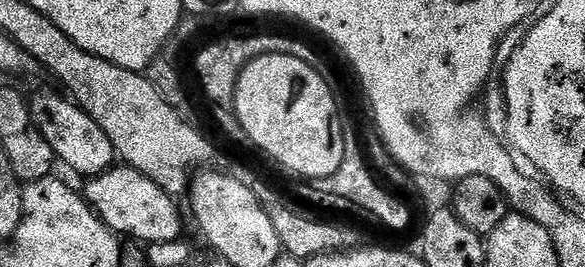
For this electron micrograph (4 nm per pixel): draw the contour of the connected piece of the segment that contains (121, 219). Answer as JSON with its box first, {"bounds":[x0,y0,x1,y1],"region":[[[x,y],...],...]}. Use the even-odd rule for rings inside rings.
{"bounds":[85,166,183,245],"region":[[[112,166],[99,176],[86,181],[85,199],[96,216],[120,237],[132,236],[135,240],[144,240],[144,245],[173,242],[183,233],[183,220],[179,217],[176,197],[165,194],[157,182],[149,182],[145,174],[126,166]]]}

